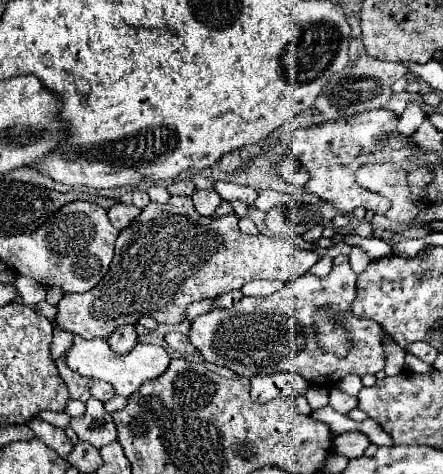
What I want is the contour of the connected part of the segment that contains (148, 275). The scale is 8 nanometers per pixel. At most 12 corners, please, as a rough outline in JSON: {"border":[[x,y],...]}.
{"border":[[150,201],[104,279],[66,293],[58,327],[108,339],[140,317],[252,279],[294,281],[320,255]]}

